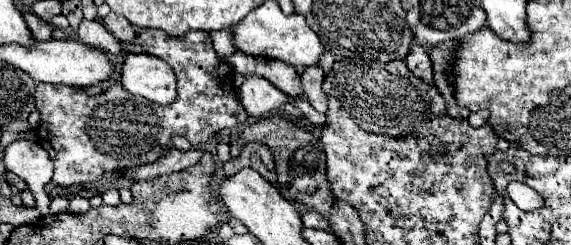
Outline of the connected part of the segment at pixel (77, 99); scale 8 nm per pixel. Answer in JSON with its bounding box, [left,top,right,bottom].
[36,28,248,186]

